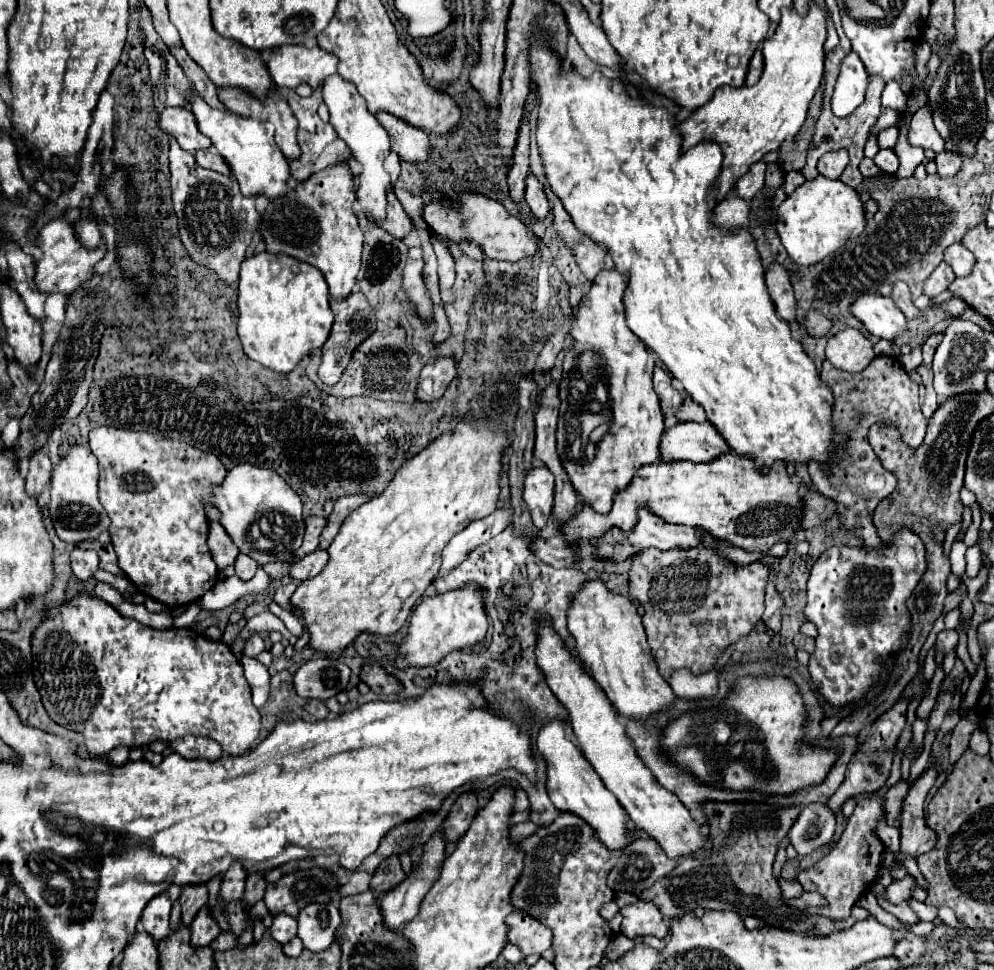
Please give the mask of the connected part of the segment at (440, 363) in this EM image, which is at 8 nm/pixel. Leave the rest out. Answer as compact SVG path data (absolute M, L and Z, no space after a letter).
M440 356L434 358L432 362L428 362L422 372L420 372L420 380L418 380L418 388L416 388L416 396L420 400L436 400L444 394L446 386L452 382L452 378L456 376L456 362L454 356Z

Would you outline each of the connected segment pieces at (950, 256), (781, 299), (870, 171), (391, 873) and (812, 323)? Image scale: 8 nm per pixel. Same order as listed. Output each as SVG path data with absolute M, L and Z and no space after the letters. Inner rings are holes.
M960 242L952 244L946 252L944 252L944 260L954 268L956 276L968 276L974 268L974 254Z
M770 264L766 272L766 284L768 292L776 304L776 310L782 320L786 320L792 326L798 326L796 320L796 298L790 282L790 272L782 264Z
M864 158L862 162L860 162L860 172L862 172L862 176L866 176L866 178L872 178L872 176L880 176L880 174L884 174L870 158Z
M392 854L386 860L382 860L382 864L378 866L378 870L374 872L370 888L380 896L388 888L394 888L396 884L400 884L400 880L404 880L404 870L400 866L398 856Z
M808 312L804 326L806 326L806 330L808 330L810 336L820 338L820 336L826 336L830 332L832 322L826 316L822 316L820 312Z

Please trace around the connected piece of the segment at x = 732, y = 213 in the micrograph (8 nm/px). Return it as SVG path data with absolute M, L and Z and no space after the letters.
M730 188L730 192L726 194L726 198L716 206L714 212L714 222L722 228L748 228L748 202L744 202L744 198L738 198L736 188Z

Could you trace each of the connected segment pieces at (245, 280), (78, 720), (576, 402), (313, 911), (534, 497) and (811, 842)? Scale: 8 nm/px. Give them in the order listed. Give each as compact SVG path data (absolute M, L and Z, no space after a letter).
M270 252L254 254L242 262L238 284L238 336L246 356L250 356L252 360L286 374L304 356L308 356L312 348L320 348L326 342L332 328L332 320L334 316L330 312L328 286L318 268L292 256Z
M76 596L74 600L62 604L60 608L50 610L50 618L40 624L40 628L36 628L34 632L34 642L32 642L32 652L34 652L34 680L36 680L36 688L42 696L44 708L50 714L50 718L74 732L84 734L86 740L86 750L90 756L104 756L110 750L118 748L118 746L128 746L128 748L144 748L154 740L164 740L164 742L174 742L186 734L192 736L206 736L216 740L222 750L226 754L246 754L254 742L260 736L260 726L262 726L262 718L258 708L252 704L252 692L250 686L242 674L242 664L240 660L232 654L230 646L226 646L220 640L208 640L206 636L194 632L192 628L170 628L170 630L156 630L150 626L144 626L140 622L136 622L134 618L126 618L122 616L114 606L110 606L108 602L94 598L94 596Z
M604 270L592 282L588 296L582 300L572 324L574 346L564 358L560 380L560 418L558 418L558 456L560 462L584 504L596 512L608 514L612 500L622 488L628 488L638 468L652 464L660 456L660 438L664 434L664 416L660 412L658 396L652 388L654 356L646 350L640 338L626 326L624 318L624 276L616 270Z
M308 904L298 914L298 938L310 952L324 952L336 940L342 924L340 912L334 904Z
M536 466L526 474L524 500L528 502L532 524L542 530L548 524L554 506L554 476L546 466Z
M812 802L802 808L798 820L790 830L790 840L798 850L798 856L806 856L822 844L828 844L836 828L836 816L828 804Z

